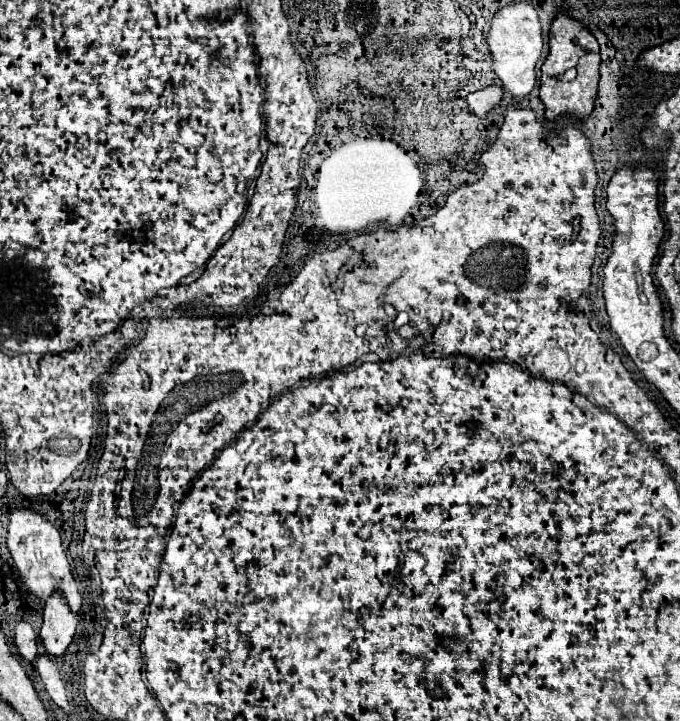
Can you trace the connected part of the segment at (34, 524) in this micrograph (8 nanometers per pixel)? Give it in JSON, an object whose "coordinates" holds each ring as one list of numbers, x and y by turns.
{"coordinates":[[14,510,10,516,8,536,6,536,8,550,14,558,14,564,18,568,18,580,26,588,26,596,32,596,34,600,46,602,56,590,62,590,62,596,68,600,68,606,74,614,80,612,80,592,74,588,74,578,70,574,70,564,66,560,60,532,44,520,40,514,32,514,30,510]]}

